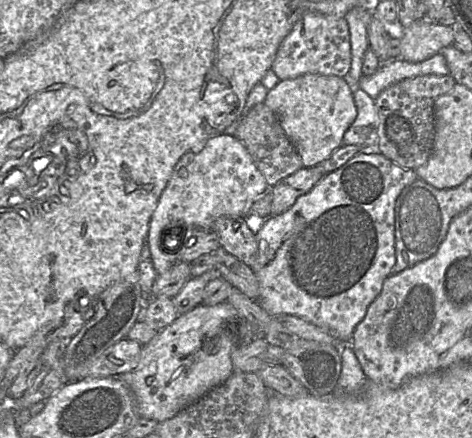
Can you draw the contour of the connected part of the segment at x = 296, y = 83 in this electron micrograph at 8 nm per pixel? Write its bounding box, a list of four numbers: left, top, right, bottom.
[264,73,356,167]

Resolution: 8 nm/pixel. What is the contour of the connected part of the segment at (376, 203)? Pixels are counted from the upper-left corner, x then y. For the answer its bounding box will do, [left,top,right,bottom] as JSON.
[250,150,418,346]

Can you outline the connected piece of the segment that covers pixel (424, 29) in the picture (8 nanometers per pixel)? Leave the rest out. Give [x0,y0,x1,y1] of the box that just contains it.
[400,18,453,63]

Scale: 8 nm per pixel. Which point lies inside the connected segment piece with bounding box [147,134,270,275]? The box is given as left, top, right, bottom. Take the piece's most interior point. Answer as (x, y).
(221, 180)

